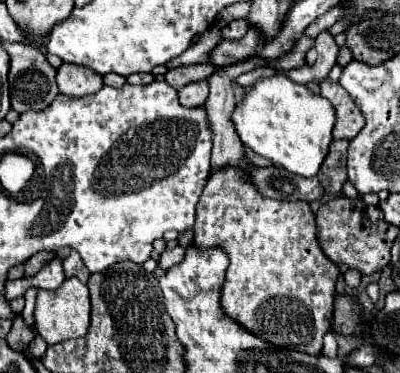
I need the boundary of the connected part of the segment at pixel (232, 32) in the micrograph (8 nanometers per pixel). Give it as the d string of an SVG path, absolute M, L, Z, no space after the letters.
M239 19L223 29L223 37L225 39L241 39L247 33L247 29L249 29L249 23L245 19Z

